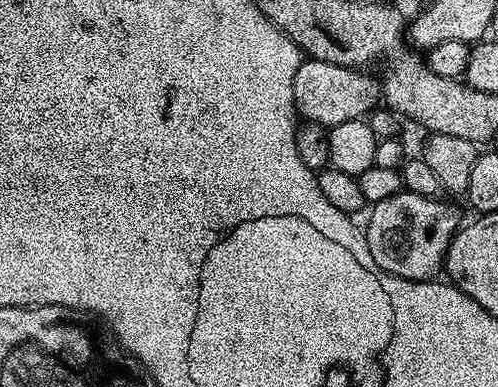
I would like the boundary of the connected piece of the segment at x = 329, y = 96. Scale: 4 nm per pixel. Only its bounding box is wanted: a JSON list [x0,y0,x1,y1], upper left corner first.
[294,61,382,128]

